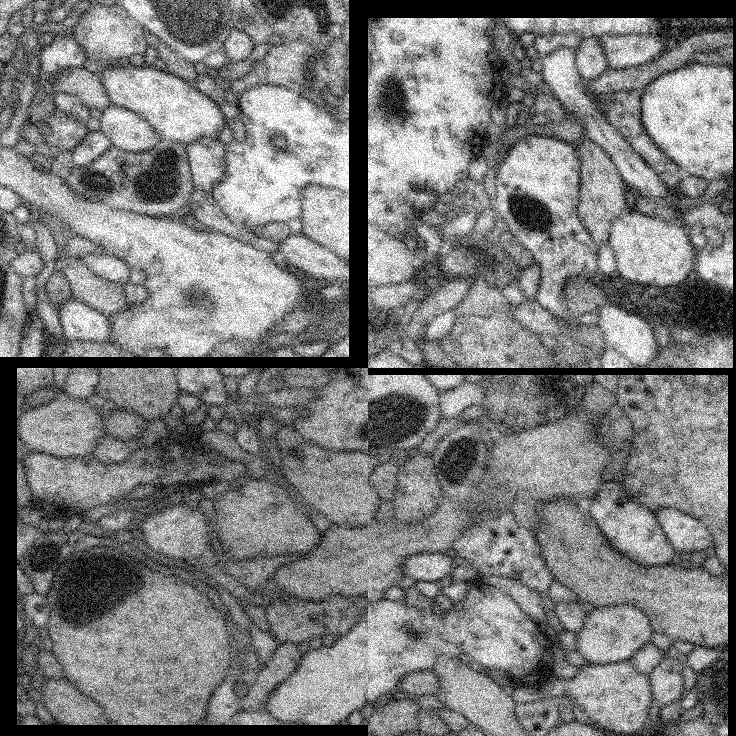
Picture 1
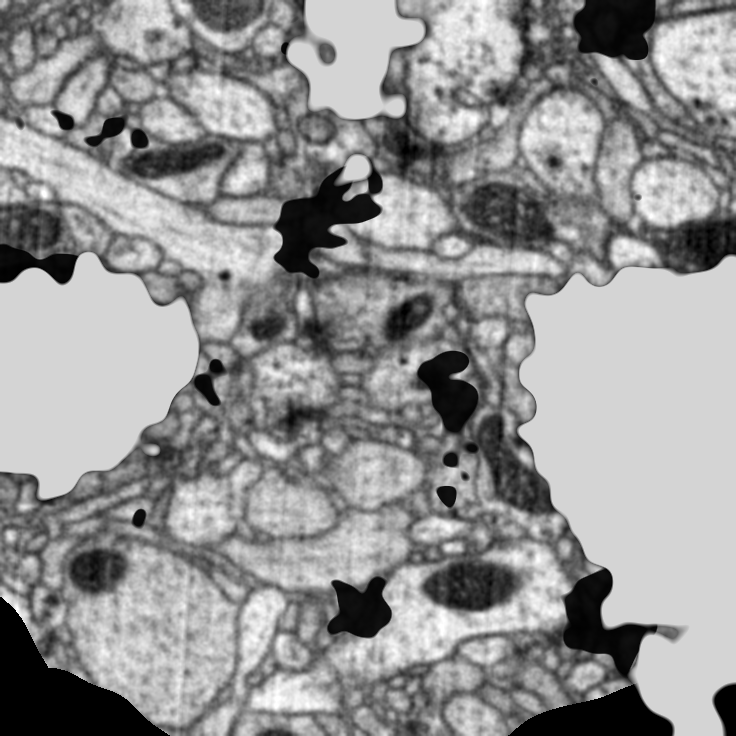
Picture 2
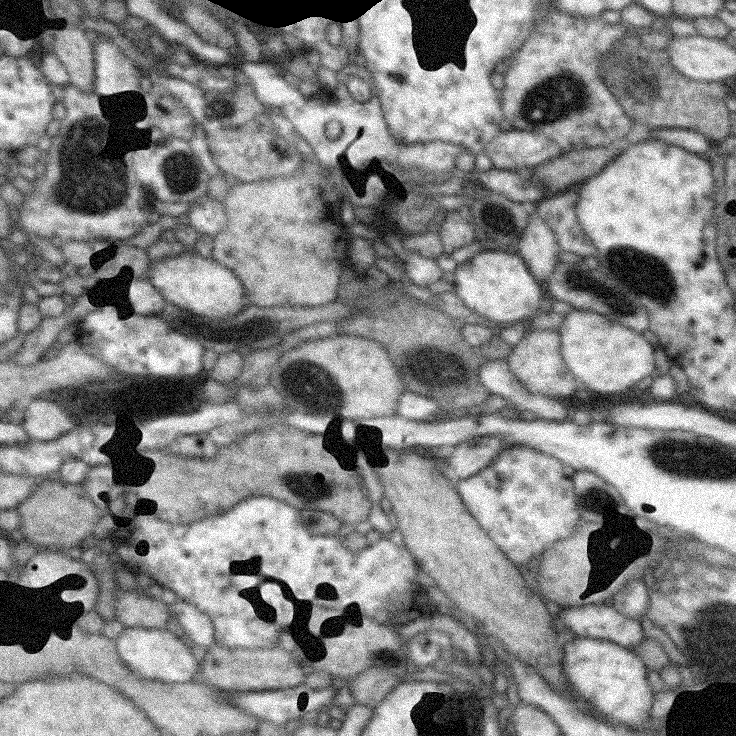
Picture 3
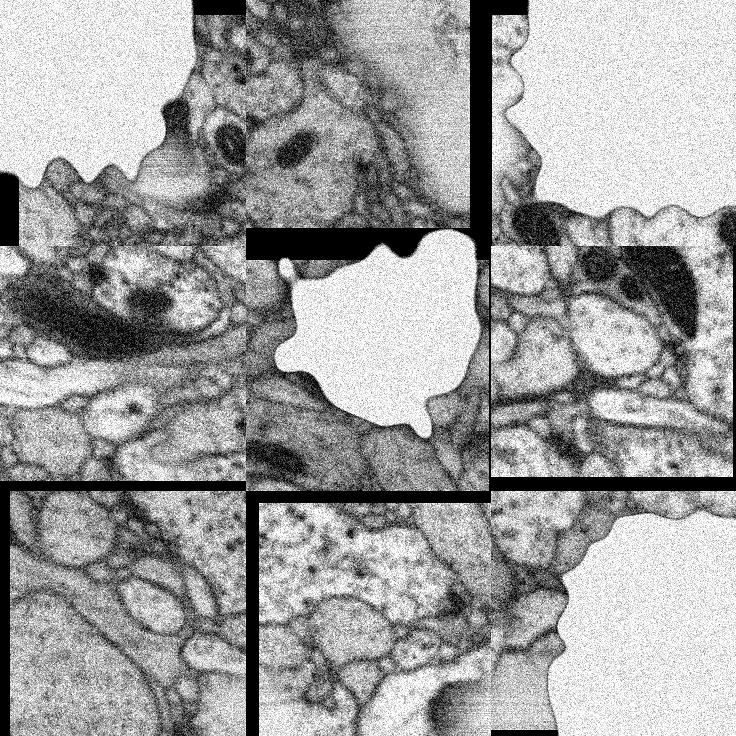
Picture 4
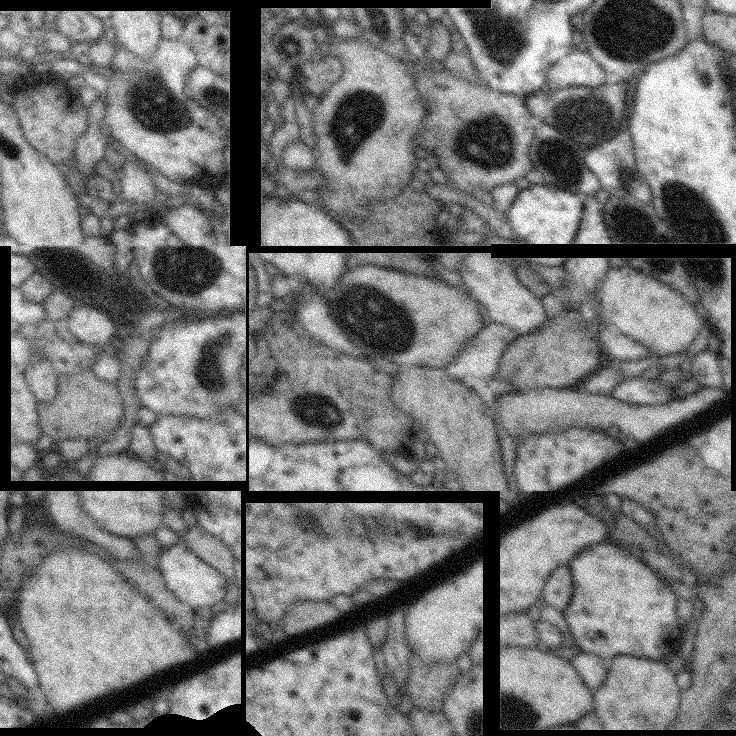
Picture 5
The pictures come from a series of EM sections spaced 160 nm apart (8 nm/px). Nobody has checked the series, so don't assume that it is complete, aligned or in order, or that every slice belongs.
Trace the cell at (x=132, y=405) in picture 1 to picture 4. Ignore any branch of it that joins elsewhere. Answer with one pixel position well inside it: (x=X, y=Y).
(x=57, y=440)

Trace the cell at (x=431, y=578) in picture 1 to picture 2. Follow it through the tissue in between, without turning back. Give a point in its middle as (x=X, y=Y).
(x=432, y=530)

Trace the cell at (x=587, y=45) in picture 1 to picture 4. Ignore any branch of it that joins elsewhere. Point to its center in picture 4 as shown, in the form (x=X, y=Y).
(x=561, y=246)

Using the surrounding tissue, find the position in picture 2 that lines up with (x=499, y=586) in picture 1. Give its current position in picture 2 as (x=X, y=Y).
(x=538, y=550)

